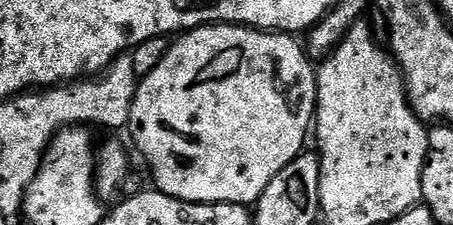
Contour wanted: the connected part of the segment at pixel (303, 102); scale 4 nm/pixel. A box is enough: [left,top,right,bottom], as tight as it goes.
[126,23,317,205]

